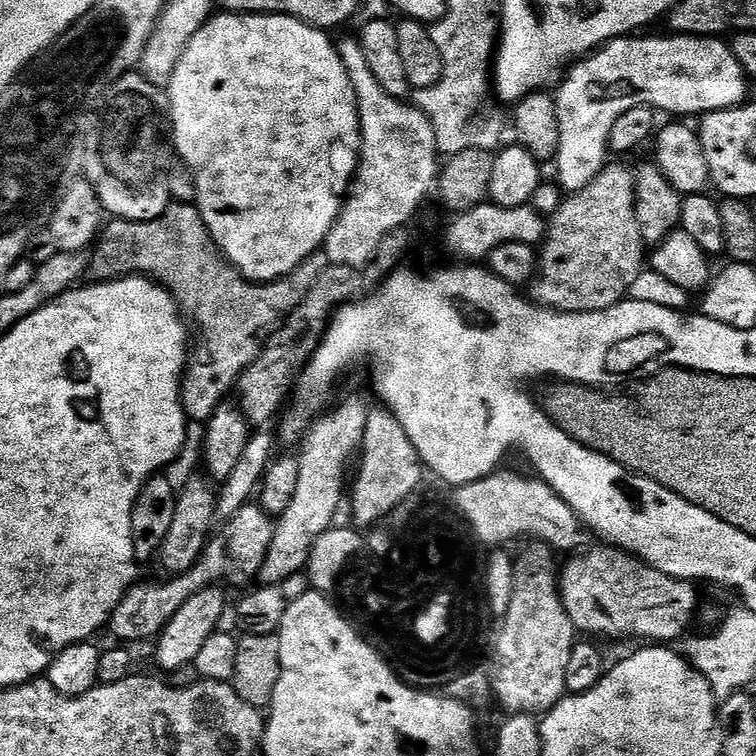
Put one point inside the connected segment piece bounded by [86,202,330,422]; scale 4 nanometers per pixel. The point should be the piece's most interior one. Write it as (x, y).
(235, 316)

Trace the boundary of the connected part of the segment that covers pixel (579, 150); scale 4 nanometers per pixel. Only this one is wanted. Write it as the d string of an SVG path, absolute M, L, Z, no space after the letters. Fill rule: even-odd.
M636 34L631 38L617 38L608 41L607 44L602 48L596 49L595 52L577 59L575 63L571 65L563 73L562 79L559 81L558 87L554 92L554 99L556 102L556 109L558 110L558 150L554 157L554 165L556 164L556 176L554 176L555 183L559 184L561 189L565 193L571 194L574 192L580 192L585 186L592 181L593 173L591 171L584 172L584 160L588 164L596 164L600 166L605 163L606 157L609 155L610 149L608 147L608 135L610 130L614 126L614 122L622 114L626 114L626 110L634 110L638 107L651 108L657 113L663 114L663 112L669 112L669 117L672 118L693 118L699 117L701 114L706 112L717 112L723 108L735 108L745 103L746 97L744 96L748 92L749 81L746 79L746 75L742 66L738 64L738 59L734 58L732 53L731 43L723 42L720 38L715 35L711 36L681 36L679 34L667 34L668 36L644 36L648 34Z

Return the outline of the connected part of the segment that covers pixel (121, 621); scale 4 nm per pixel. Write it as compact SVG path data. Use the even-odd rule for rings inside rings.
M259 503L245 504L233 517L221 523L217 532L215 529L211 533L196 563L182 572L164 578L168 580L156 580L153 584L133 584L122 602L118 602L118 606L112 611L106 625L107 631L112 631L120 639L117 641L128 646L133 646L132 644L138 643L139 640L151 641L159 637L170 618L174 618L174 614L178 614L178 610L182 610L182 606L186 606L186 602L190 602L194 594L213 586L244 584L251 576L253 579L259 573L260 562L270 544L273 527L273 521Z

